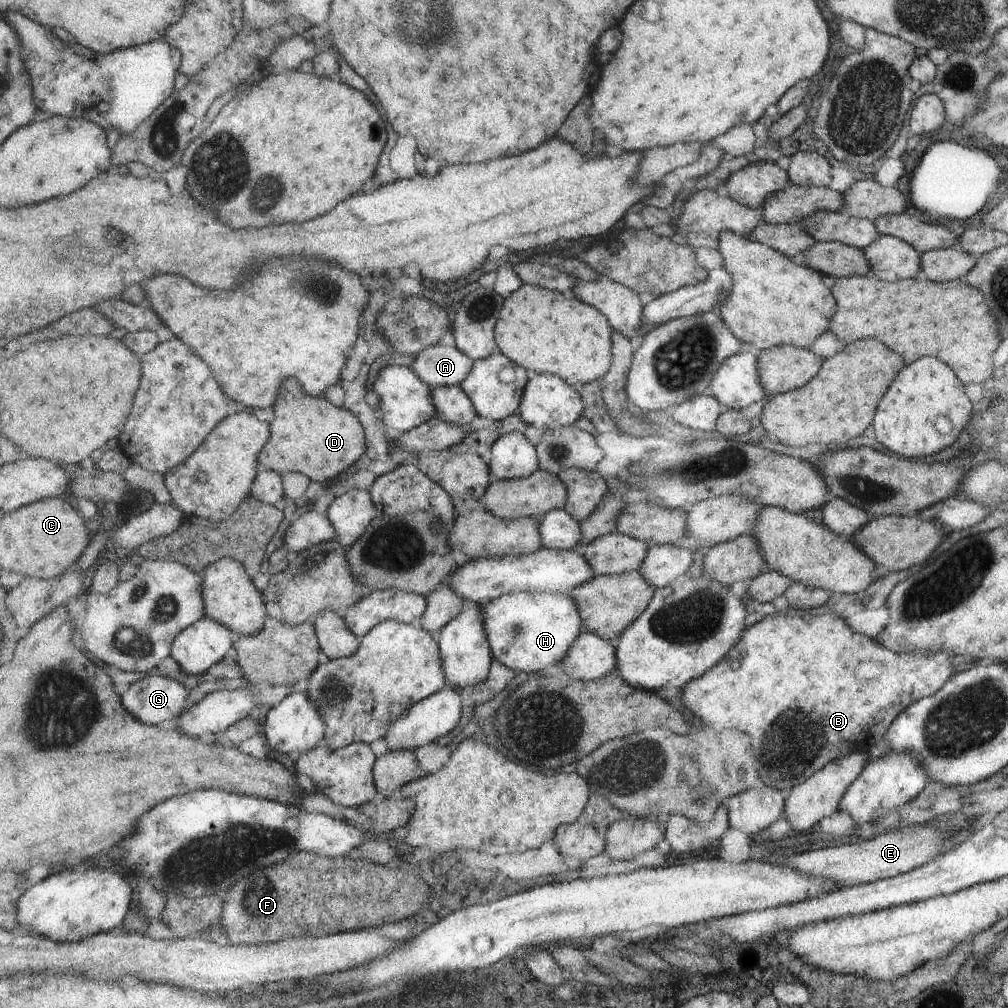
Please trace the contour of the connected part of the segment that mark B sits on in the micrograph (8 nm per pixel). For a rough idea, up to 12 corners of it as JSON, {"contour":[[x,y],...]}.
{"contour":[[775,612],[682,688],[786,793],[955,672]]}

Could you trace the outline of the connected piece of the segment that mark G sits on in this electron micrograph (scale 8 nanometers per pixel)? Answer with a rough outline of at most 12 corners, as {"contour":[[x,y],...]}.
{"contour":[[145,675],[121,696],[143,724],[157,726],[191,706],[175,679]]}

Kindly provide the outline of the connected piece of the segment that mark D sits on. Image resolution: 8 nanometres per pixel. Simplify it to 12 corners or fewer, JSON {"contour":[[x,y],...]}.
{"contour":[[287,380],[260,464],[335,480],[368,448],[348,408]]}

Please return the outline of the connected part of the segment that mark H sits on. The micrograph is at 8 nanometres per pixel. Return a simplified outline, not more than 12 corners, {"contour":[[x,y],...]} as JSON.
{"contour":[[576,548],[471,559],[449,586],[492,654],[554,672],[583,632]]}

